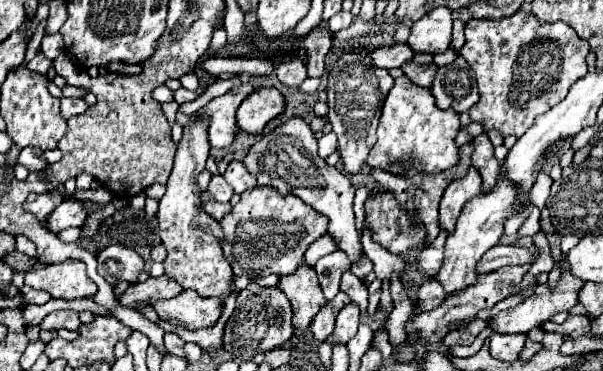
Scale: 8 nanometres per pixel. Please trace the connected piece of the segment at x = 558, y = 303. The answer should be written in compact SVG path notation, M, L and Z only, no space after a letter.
M568 270L568 272L562 272L562 276L560 276L560 280L558 280L558 284L556 284L554 288L550 288L548 284L540 284L540 286L536 288L536 292L534 292L530 298L526 298L524 302L520 302L518 306L514 306L514 308L510 308L510 310L498 312L498 314L492 318L492 330L498 332L498 334L530 332L532 328L538 328L542 322L550 320L554 314L566 312L566 310L570 310L572 306L576 306L576 304L578 304L578 292L580 292L582 286L584 286L584 282L582 282L580 278L576 278L576 276L572 276L570 270Z

